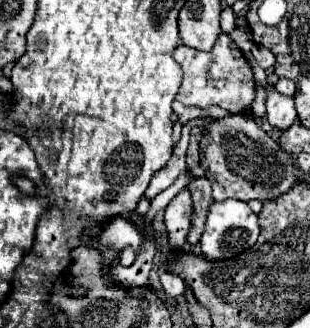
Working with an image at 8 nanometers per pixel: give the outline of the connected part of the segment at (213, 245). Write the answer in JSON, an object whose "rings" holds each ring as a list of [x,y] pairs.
{"rings":[[[237,200],[213,202],[209,208],[209,216],[205,220],[205,232],[201,236],[201,252],[209,260],[233,258],[243,250],[251,248],[257,242],[257,236],[259,236],[257,214],[247,206],[247,202],[237,202]]]}

